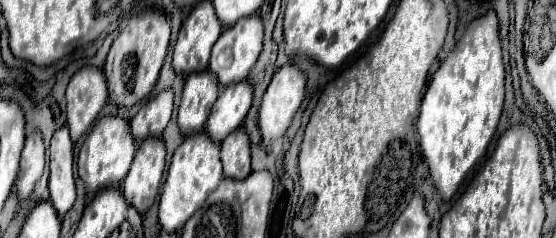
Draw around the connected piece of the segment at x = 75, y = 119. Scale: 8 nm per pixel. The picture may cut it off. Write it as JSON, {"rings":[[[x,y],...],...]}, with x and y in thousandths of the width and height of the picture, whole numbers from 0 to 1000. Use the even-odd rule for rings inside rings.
{"rings":[[[174,282],[142,290],[121,357],[121,534],[138,592],[174,500],[192,424],[189,315]]]}

